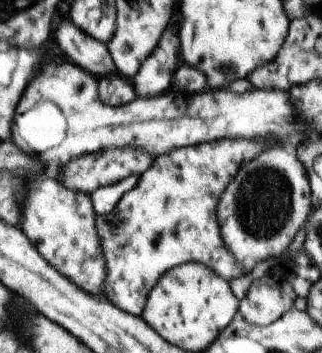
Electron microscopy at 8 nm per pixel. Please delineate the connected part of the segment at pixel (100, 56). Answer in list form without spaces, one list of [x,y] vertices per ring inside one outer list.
[[[62,21],[62,23],[58,25],[58,28],[54,31],[54,39],[56,39],[58,47],[62,49],[65,59],[80,66],[95,78],[100,79],[110,73],[118,73],[118,69],[116,69],[116,65],[111,58],[107,44],[96,41],[96,39],[90,37],[90,35],[86,35],[84,31],[80,31],[71,21]]]

